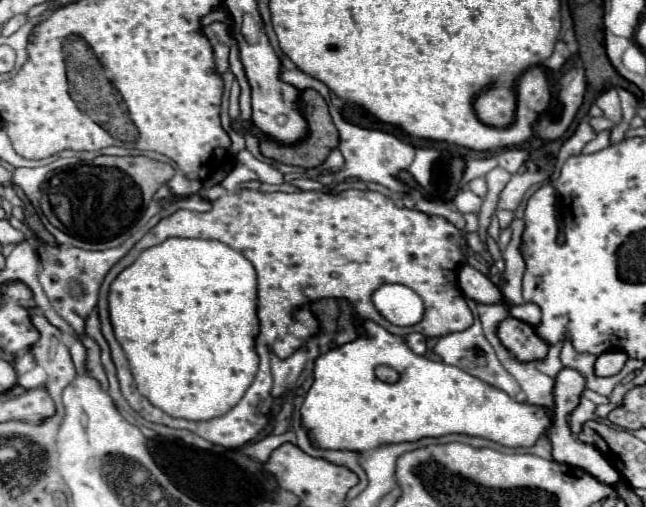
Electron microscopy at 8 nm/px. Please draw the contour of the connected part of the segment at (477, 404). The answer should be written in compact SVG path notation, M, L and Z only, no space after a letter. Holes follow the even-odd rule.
M366 321L366 337L358 337L352 343L336 347L316 359L314 385L308 391L302 405L302 423L310 431L316 445L324 449L352 449L368 451L384 443L418 441L422 437L442 437L448 433L476 435L496 441L504 447L532 447L552 427L552 411L546 407L534 407L530 403L518 403L504 391L490 387L488 383L464 373L454 365L442 361L430 361L408 349L402 337L388 333L374 321ZM388 365L400 373L398 383L388 385L376 379L374 369Z

